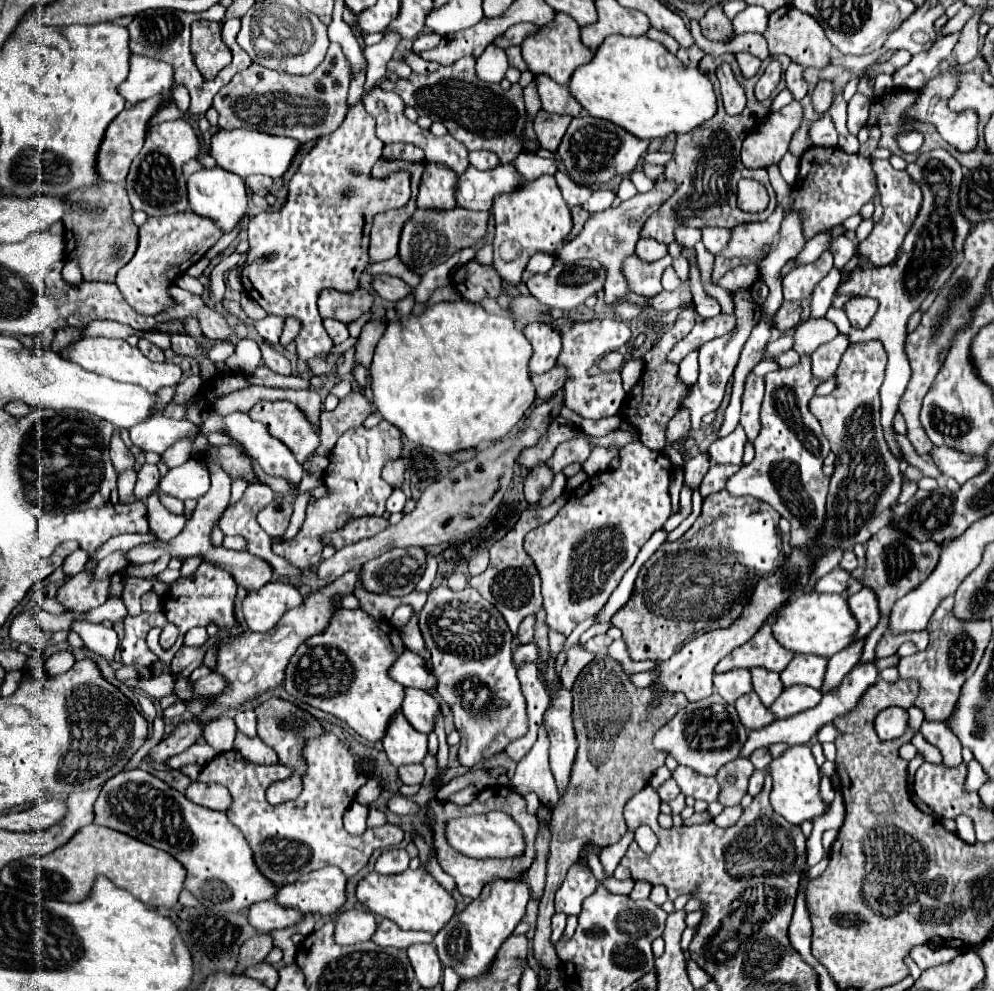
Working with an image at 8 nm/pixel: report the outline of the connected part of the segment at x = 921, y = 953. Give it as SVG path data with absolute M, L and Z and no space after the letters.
M921 944L921 946L915 946L915 950L911 950L911 958L921 970L927 970L931 966L939 966L939 964L945 964L947 960L953 960L961 952L961 949L948 946L941 946L935 951L931 950L927 944Z

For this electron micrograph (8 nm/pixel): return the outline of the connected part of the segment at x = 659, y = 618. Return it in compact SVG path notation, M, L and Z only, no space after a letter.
M723 492L723 498L719 498L719 506L721 504L725 506L723 512L719 508L713 524L701 530L691 542L677 540L673 544L661 544L661 548L647 560L637 576L635 598L613 616L613 624L623 632L631 660L669 660L693 634L729 628L741 616L759 578L779 568L781 548L777 524L781 516L777 510L759 498L735 498L727 492Z

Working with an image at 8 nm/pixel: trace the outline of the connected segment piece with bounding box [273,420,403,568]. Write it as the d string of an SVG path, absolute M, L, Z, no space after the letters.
M379 422L375 428L351 428L347 430L335 444L335 448L329 454L329 466L323 476L323 484L327 488L327 494L319 500L309 502L307 506L307 518L297 532L297 536L289 542L289 546L273 546L273 552L291 560L291 564L299 568L311 568L319 564L321 558L321 538L329 532L341 530L349 520L373 514L381 516L385 512L385 502L393 492L393 486L389 486L381 478L381 468L389 460L401 458L401 432L391 426L389 422Z

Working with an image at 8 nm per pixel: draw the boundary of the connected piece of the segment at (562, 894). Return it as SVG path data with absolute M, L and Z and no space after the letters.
M593 844L591 848L583 848L579 854L579 860L569 868L567 878L555 892L555 912L563 914L579 914L581 912L581 902L595 892L599 886L597 878L593 876L591 868L587 866L587 856L591 852L601 854L603 846Z

